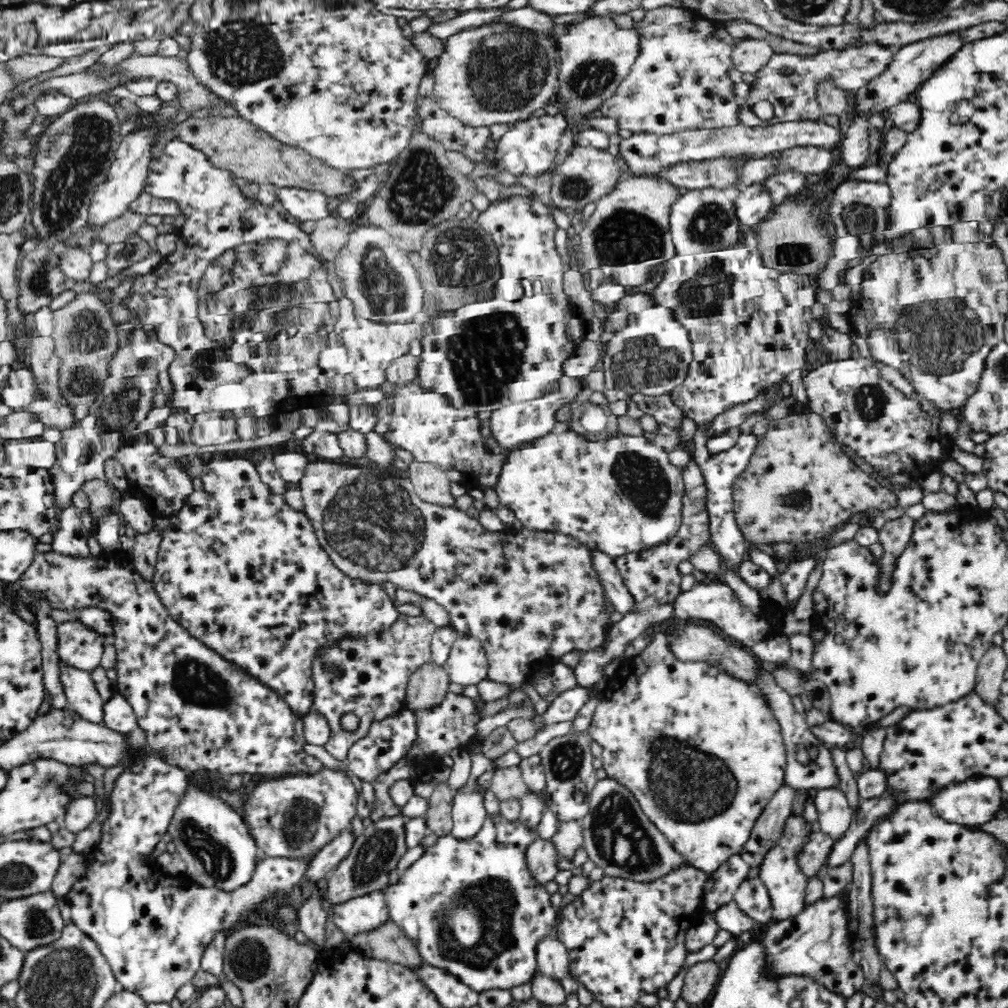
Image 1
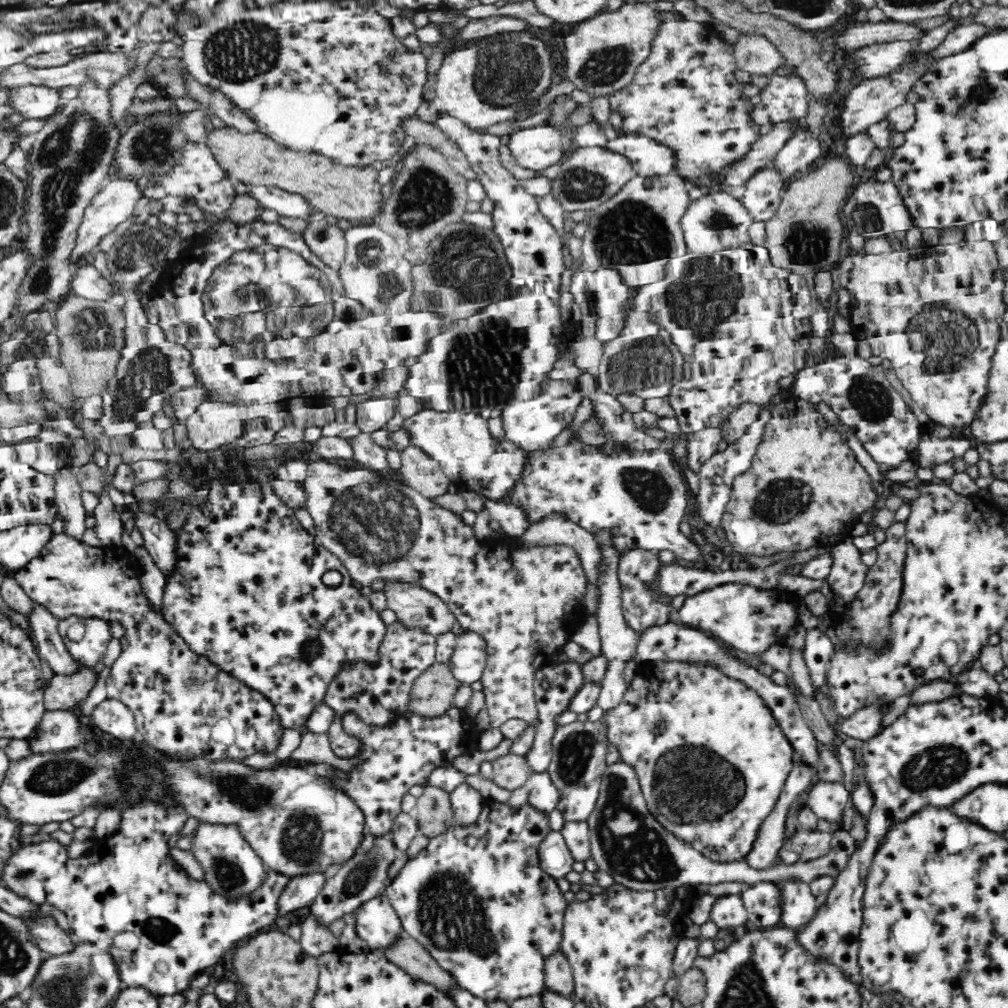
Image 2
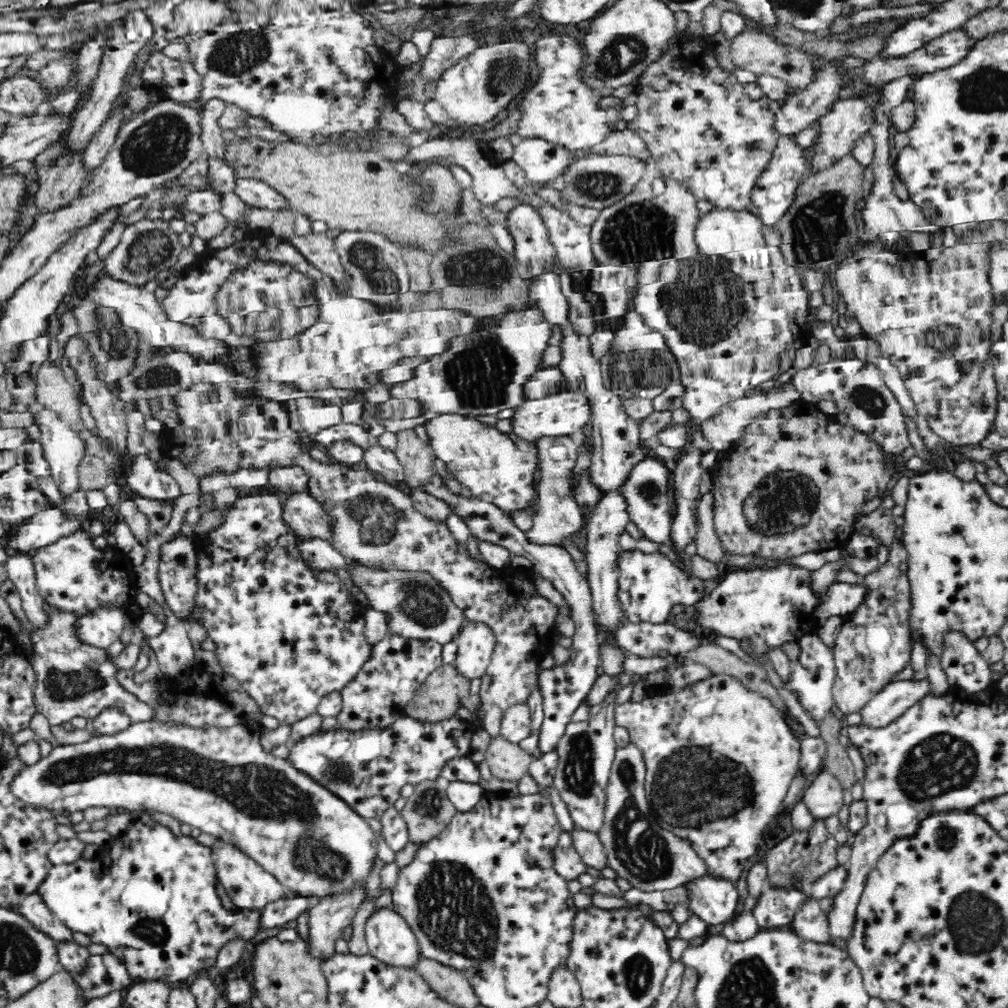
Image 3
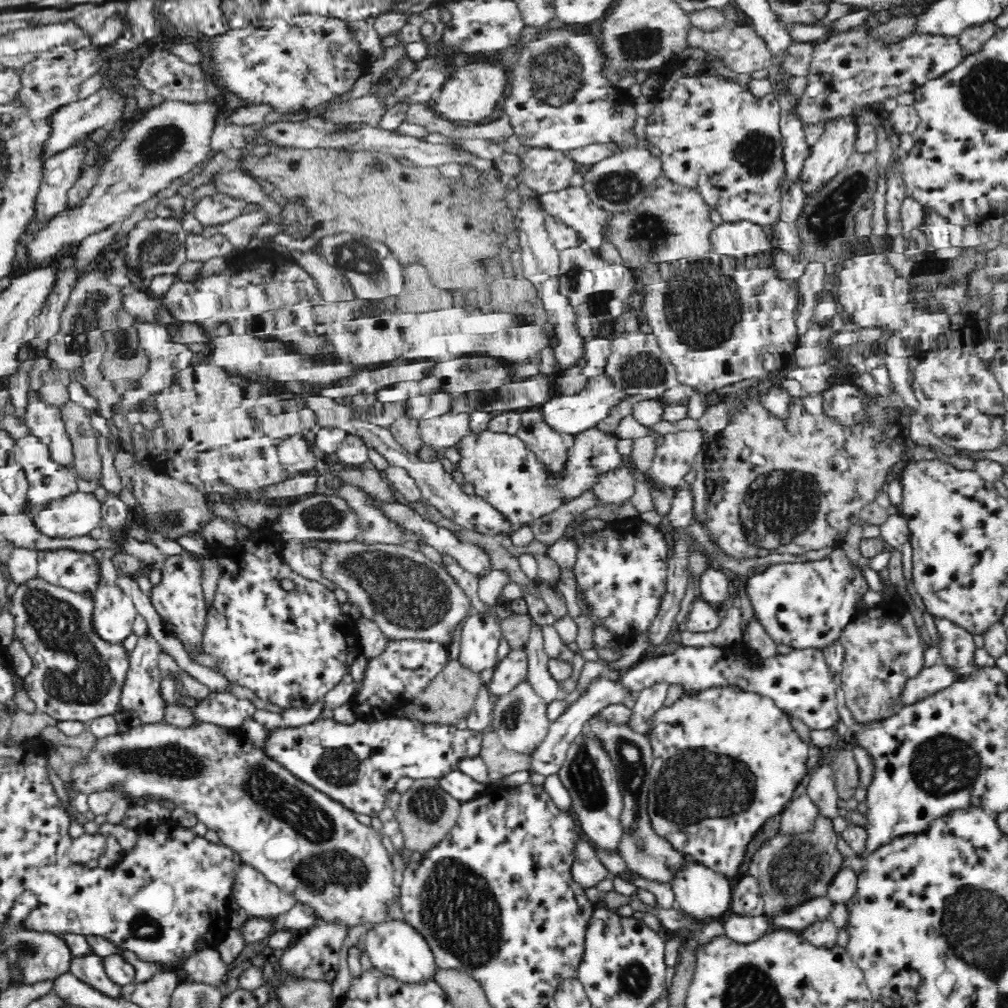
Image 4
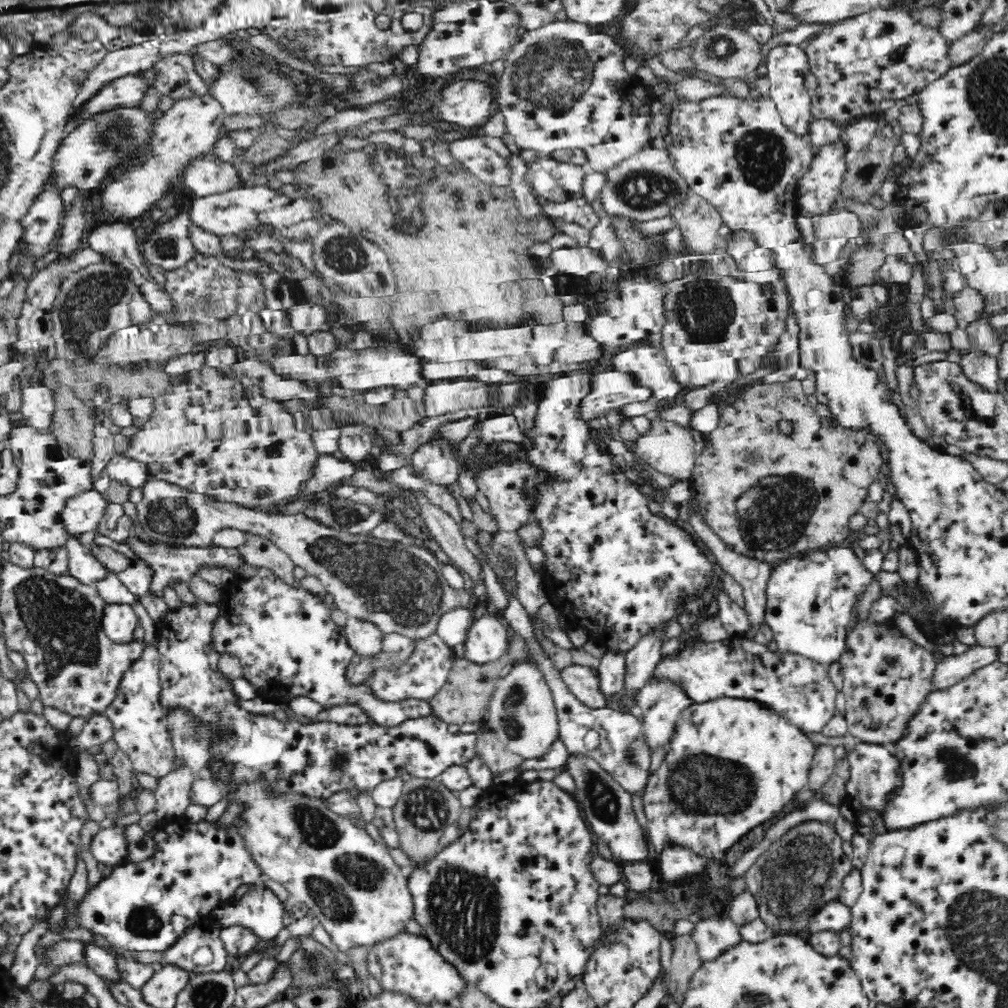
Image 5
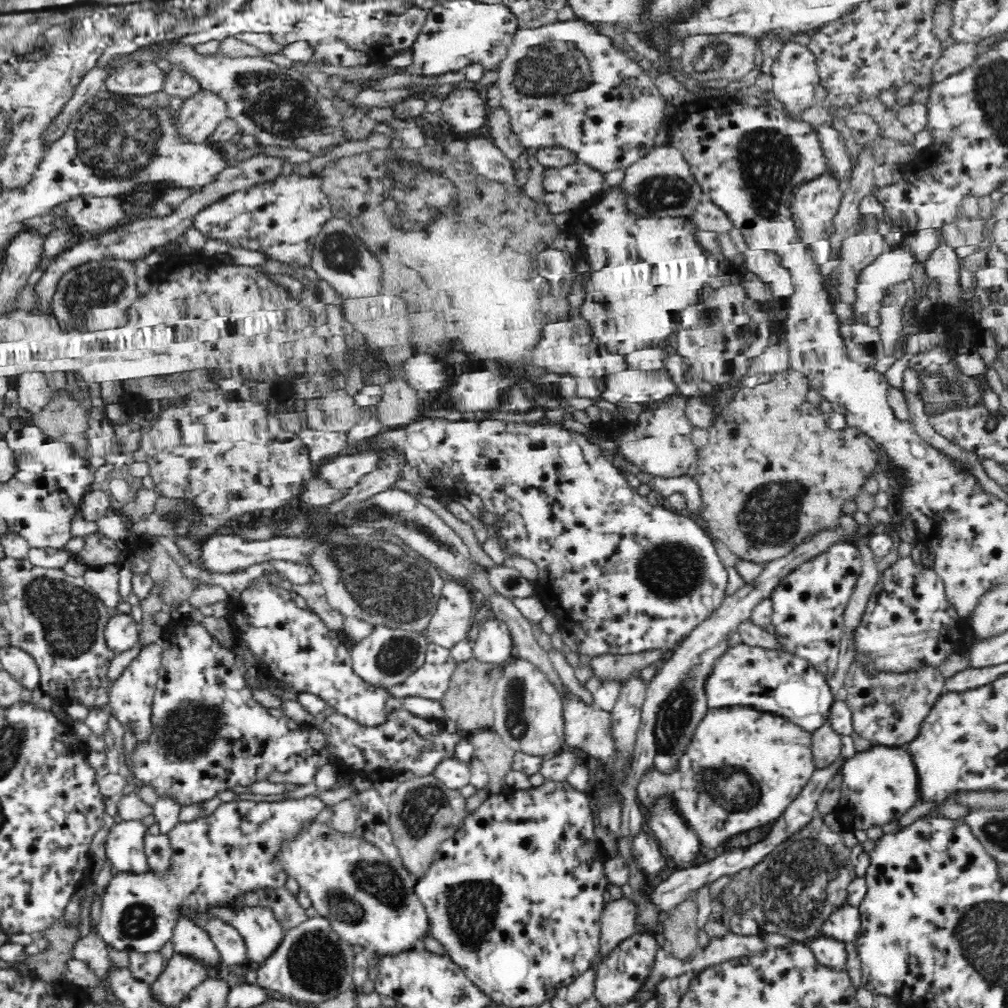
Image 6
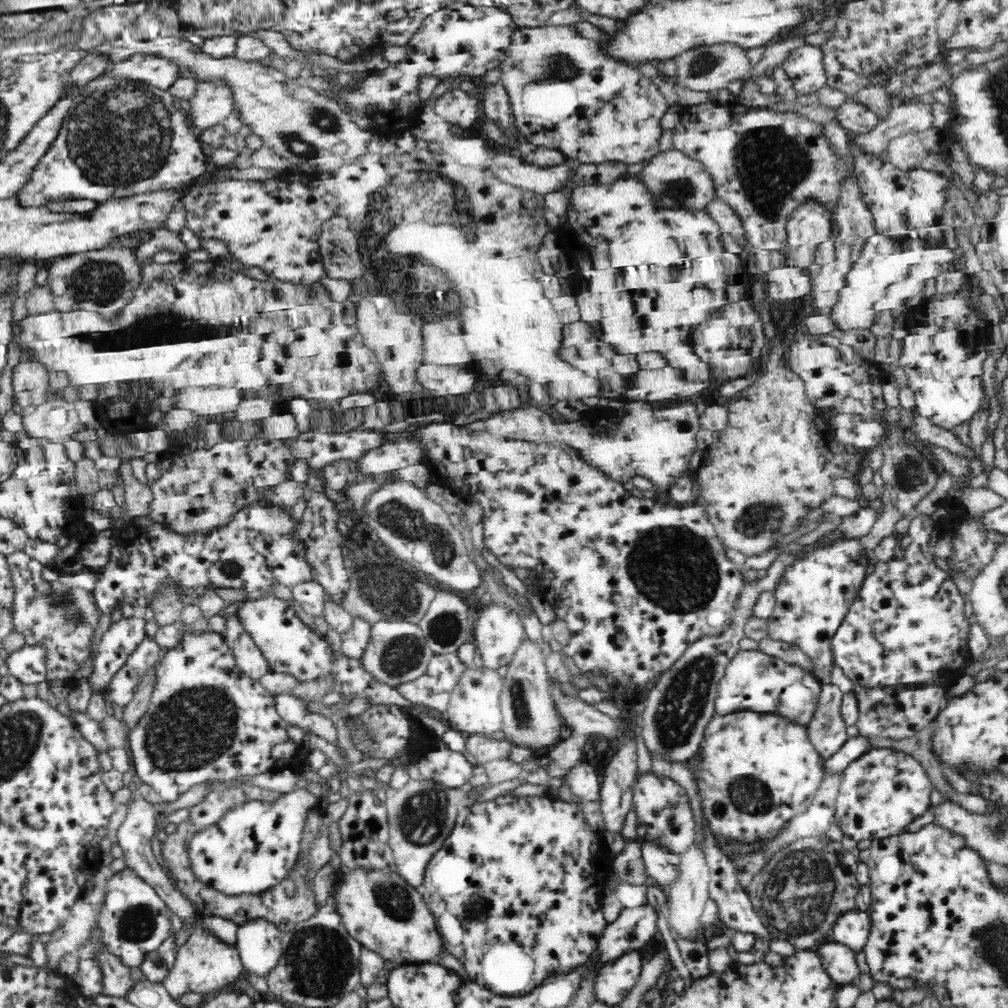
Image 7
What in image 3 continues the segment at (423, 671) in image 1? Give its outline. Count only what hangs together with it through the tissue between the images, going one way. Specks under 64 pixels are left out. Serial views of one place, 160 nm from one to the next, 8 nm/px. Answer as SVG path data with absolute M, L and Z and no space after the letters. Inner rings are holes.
M443 664L426 678L424 684L414 694L413 700L405 707L405 714L423 723L434 723L456 716L456 710L462 706L474 710L473 703L469 700L470 681L470 678L458 672L454 664Z

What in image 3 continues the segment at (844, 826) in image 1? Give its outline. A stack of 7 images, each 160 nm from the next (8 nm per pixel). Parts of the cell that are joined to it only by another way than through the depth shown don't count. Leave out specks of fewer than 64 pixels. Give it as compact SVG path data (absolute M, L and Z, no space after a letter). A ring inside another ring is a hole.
M828 771L821 772L810 782L804 792L803 801L816 819L831 818L844 805L839 780Z

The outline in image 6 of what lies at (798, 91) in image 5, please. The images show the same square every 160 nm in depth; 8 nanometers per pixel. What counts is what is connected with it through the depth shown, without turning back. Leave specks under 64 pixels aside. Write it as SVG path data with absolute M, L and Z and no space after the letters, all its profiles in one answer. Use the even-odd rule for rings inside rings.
M804 39L785 43L777 57L770 59L767 69L773 80L772 93L782 102L788 114L799 117L800 112L810 107L814 102L814 90L820 84L818 65L814 53L807 47Z

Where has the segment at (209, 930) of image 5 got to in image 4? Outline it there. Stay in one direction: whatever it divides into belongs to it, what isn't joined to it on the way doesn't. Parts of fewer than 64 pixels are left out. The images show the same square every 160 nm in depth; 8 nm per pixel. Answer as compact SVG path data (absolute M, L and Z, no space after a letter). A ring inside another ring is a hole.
M216 945L200 948L190 954L190 958L180 959L179 966L188 974L189 979L206 983L219 983L226 975L228 965L224 962L222 954L218 952Z

